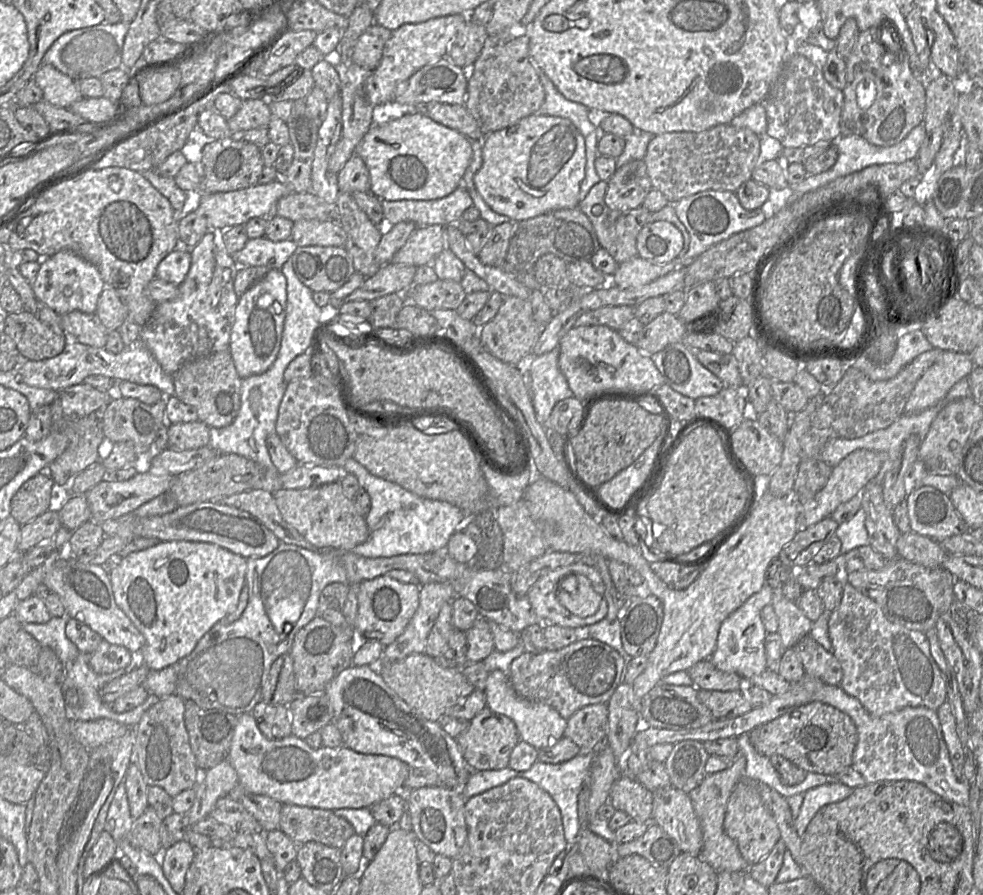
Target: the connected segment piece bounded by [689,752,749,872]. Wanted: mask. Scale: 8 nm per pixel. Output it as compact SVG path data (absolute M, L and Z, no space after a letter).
M737 752L728 768L712 774L706 774L700 785L689 794L703 834L703 847L700 857L717 872L741 871L749 868L749 864L742 856L737 844L724 830L728 799L735 786L743 779L745 769L746 757L742 752Z

